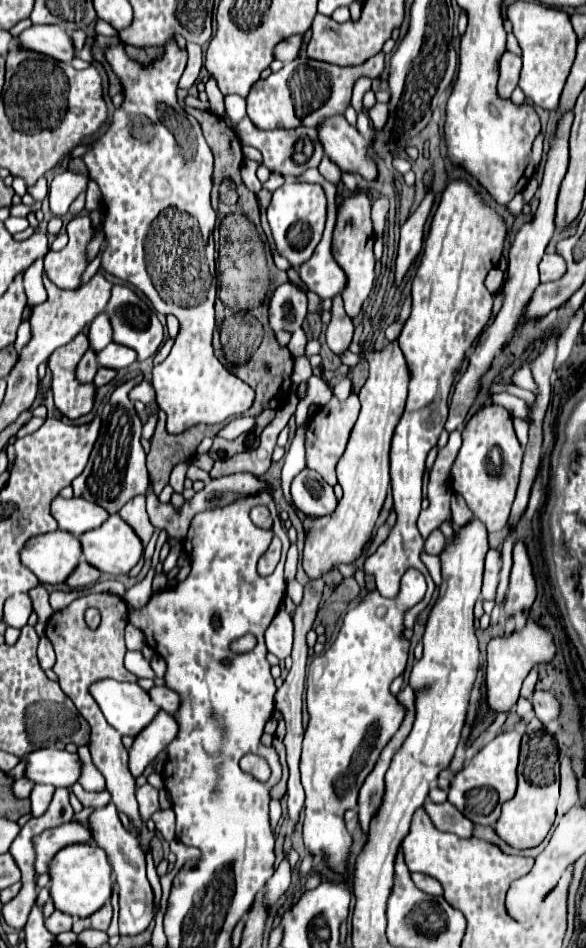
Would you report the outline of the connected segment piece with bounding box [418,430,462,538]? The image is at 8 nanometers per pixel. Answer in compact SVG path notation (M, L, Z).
M456 430L450 434L448 444L438 452L438 458L430 470L430 480L428 480L430 506L428 510L422 510L418 518L418 530L422 538L428 538L432 530L440 528L440 524L450 518L452 488L448 484L448 470L452 468L452 462L456 460L460 446L462 446L462 434Z

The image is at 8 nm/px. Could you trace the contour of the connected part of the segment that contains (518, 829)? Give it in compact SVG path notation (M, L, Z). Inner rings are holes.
M520 776L518 790L516 796L508 802L504 802L502 806L502 816L496 822L496 832L502 840L506 840L510 846L514 848L534 848L538 846L546 834L550 832L552 824L554 824L554 816L556 816L556 804L558 804L558 788L560 788L560 780L548 784L548 786L536 786L526 782L524 776Z

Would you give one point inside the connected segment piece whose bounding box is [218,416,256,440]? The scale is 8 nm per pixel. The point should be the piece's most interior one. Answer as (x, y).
(240, 425)

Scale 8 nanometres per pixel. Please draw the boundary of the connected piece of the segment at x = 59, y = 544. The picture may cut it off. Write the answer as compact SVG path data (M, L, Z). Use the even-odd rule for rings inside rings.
M64 530L40 534L26 542L20 558L42 584L62 584L82 558L80 538Z

